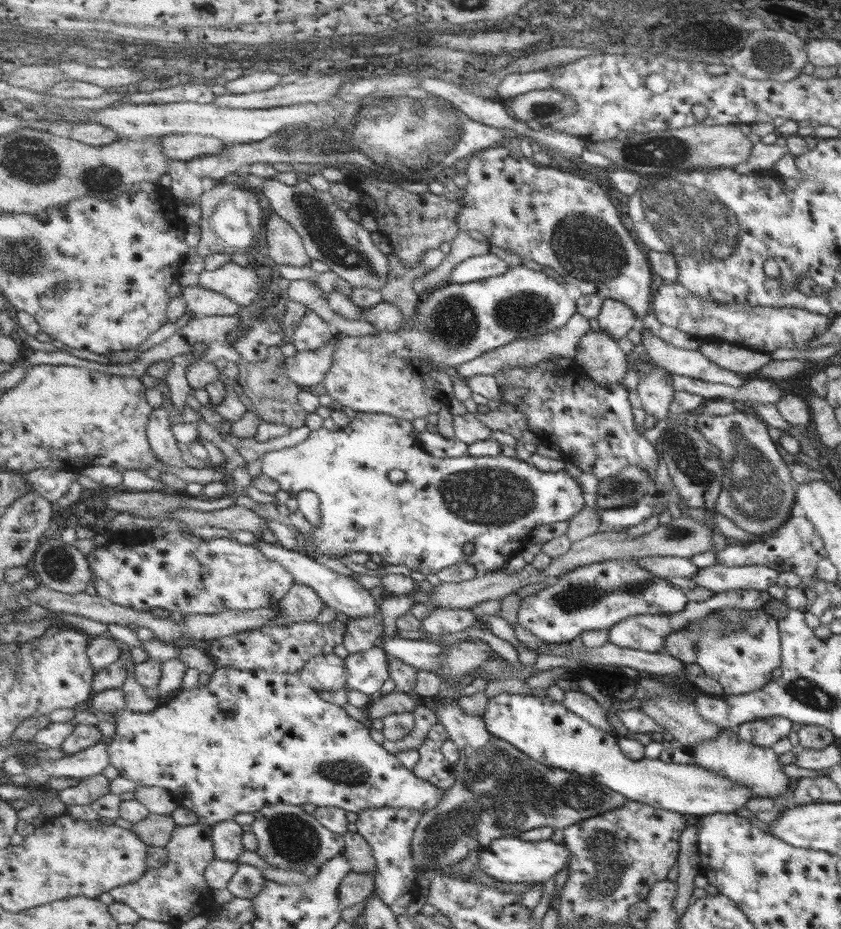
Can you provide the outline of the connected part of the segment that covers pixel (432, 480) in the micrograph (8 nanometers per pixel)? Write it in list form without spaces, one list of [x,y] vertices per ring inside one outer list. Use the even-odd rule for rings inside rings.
[[[357,411],[358,415],[354,417],[354,421],[347,427],[342,427],[340,430],[334,430],[322,427],[320,430],[311,431],[309,437],[302,443],[298,443],[293,447],[286,447],[285,449],[271,451],[261,455],[263,460],[263,474],[276,480],[281,488],[291,494],[297,494],[300,491],[312,490],[320,496],[322,500],[322,515],[321,524],[313,526],[315,530],[314,537],[310,538],[308,535],[302,534],[298,536],[298,544],[300,544],[300,552],[312,558],[342,558],[352,552],[369,552],[372,554],[380,554],[387,562],[392,564],[402,564],[407,566],[412,571],[419,571],[424,575],[438,574],[444,568],[454,566],[462,563],[462,561],[470,561],[476,565],[482,574],[494,572],[494,570],[502,569],[506,566],[514,556],[522,552],[522,548],[532,542],[533,531],[540,526],[546,524],[555,524],[556,522],[572,521],[584,508],[586,508],[586,494],[584,488],[580,486],[578,477],[572,476],[568,471],[560,472],[544,472],[540,468],[536,468],[528,460],[524,461],[518,458],[509,456],[481,456],[464,454],[460,457],[446,457],[438,458],[428,453],[422,447],[422,432],[414,426],[414,422],[404,418],[398,418],[396,415],[386,413],[369,413]],[[392,470],[403,470],[407,475],[403,483],[392,482],[388,478],[388,474]],[[467,544],[476,544],[476,551],[474,553],[466,554],[465,548]]]

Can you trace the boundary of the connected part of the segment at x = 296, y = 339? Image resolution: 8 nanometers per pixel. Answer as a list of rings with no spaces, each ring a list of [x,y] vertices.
[[[308,311],[299,325],[292,339],[299,352],[320,350],[336,337],[332,326],[313,311]]]

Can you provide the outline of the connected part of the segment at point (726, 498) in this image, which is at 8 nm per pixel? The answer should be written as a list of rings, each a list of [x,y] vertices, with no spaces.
[[[738,406],[728,416],[699,411],[696,425],[706,440],[720,449],[720,459],[726,471],[726,479],[722,482],[722,490],[714,506],[715,512],[756,536],[778,532],[776,529],[792,517],[798,488],[798,483],[792,479],[790,469],[768,434],[766,425],[763,419],[746,406]]]

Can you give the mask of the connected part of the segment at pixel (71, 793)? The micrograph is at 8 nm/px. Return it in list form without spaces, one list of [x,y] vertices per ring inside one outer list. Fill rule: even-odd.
[[[104,774],[83,779],[76,787],[60,791],[61,800],[68,806],[91,806],[110,793],[110,780]]]

